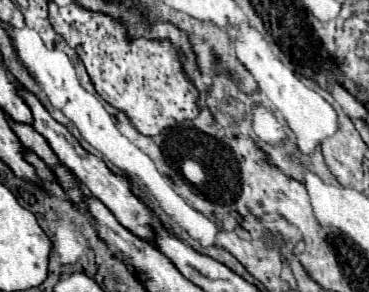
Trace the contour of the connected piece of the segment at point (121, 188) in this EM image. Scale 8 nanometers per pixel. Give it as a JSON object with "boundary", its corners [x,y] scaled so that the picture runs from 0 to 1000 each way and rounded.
{"boundary":[[[49,295],[49,322],[60,322],[60,342],[81,363],[81,377],[87,377],[87,390],[92,390],[87,438],[92,438],[108,466],[125,473],[125,486],[136,493],[136,507],[146,514],[146,527],[157,534],[157,548],[244,651],[249,671],[260,671],[260,678],[314,740],[314,753],[320,753],[331,774],[341,774],[352,795],[374,801],[379,815],[396,815],[401,829],[417,836],[417,822],[412,822],[412,815],[417,815],[412,781],[428,774],[428,753],[412,740],[412,726],[401,719],[401,705],[385,699],[385,692],[358,664],[347,616],[341,616],[336,603],[304,596],[304,589],[287,575],[287,562],[282,562],[266,534],[233,521],[233,514],[217,500],[217,486],[184,452],[184,438],[168,432],[168,425],[157,425],[157,418],[130,390],[130,377],[103,349],[103,336],[92,336],[92,322],[81,322],[76,308],[60,308],[60,295]]]}

